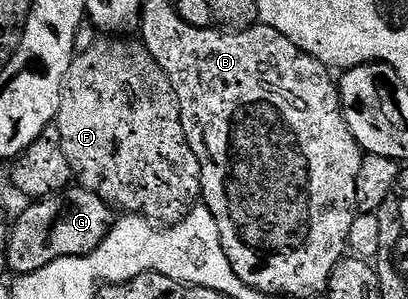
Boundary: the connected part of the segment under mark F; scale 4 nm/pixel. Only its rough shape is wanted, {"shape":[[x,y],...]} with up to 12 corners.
{"shape":[[141,41],[66,73],[73,181],[165,228],[199,201],[178,97]]}

